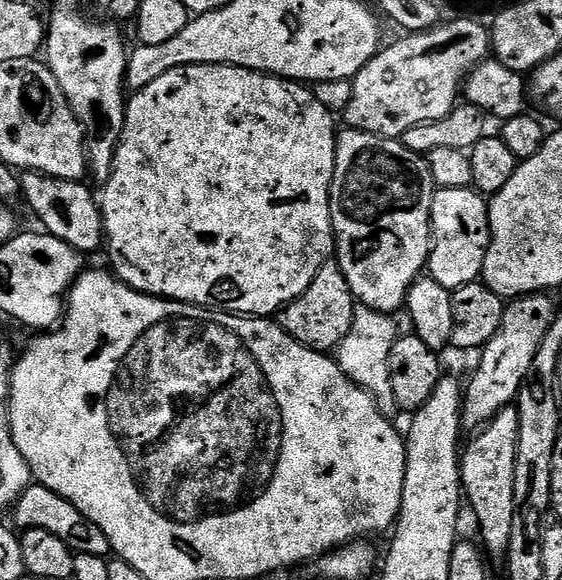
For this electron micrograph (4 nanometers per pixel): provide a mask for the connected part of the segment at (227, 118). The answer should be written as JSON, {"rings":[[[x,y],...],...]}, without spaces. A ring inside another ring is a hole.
{"rings":[[[190,64],[189,66],[179,66],[161,74],[161,78],[157,78],[157,82],[149,82],[149,86],[145,86],[139,92],[134,93],[126,101],[125,111],[127,117],[123,123],[119,148],[115,152],[111,177],[101,188],[105,252],[111,255],[109,268],[114,275],[118,276],[120,280],[124,280],[131,288],[143,292],[147,296],[162,296],[165,300],[179,300],[182,304],[195,304],[198,308],[213,308],[220,314],[234,314],[248,318],[274,317],[285,305],[292,304],[298,296],[305,294],[305,290],[309,290],[313,278],[317,278],[317,274],[323,269],[324,264],[332,259],[335,250],[335,231],[331,225],[331,183],[335,169],[335,146],[337,143],[336,117],[329,110],[325,110],[325,106],[321,106],[321,102],[317,102],[314,91],[310,87],[282,76],[272,76],[266,72],[254,72],[248,68],[235,68],[232,64]]]}

